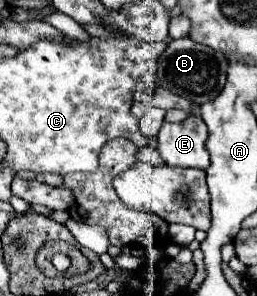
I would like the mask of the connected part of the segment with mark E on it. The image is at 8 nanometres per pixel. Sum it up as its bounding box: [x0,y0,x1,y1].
[157,114,209,170]

